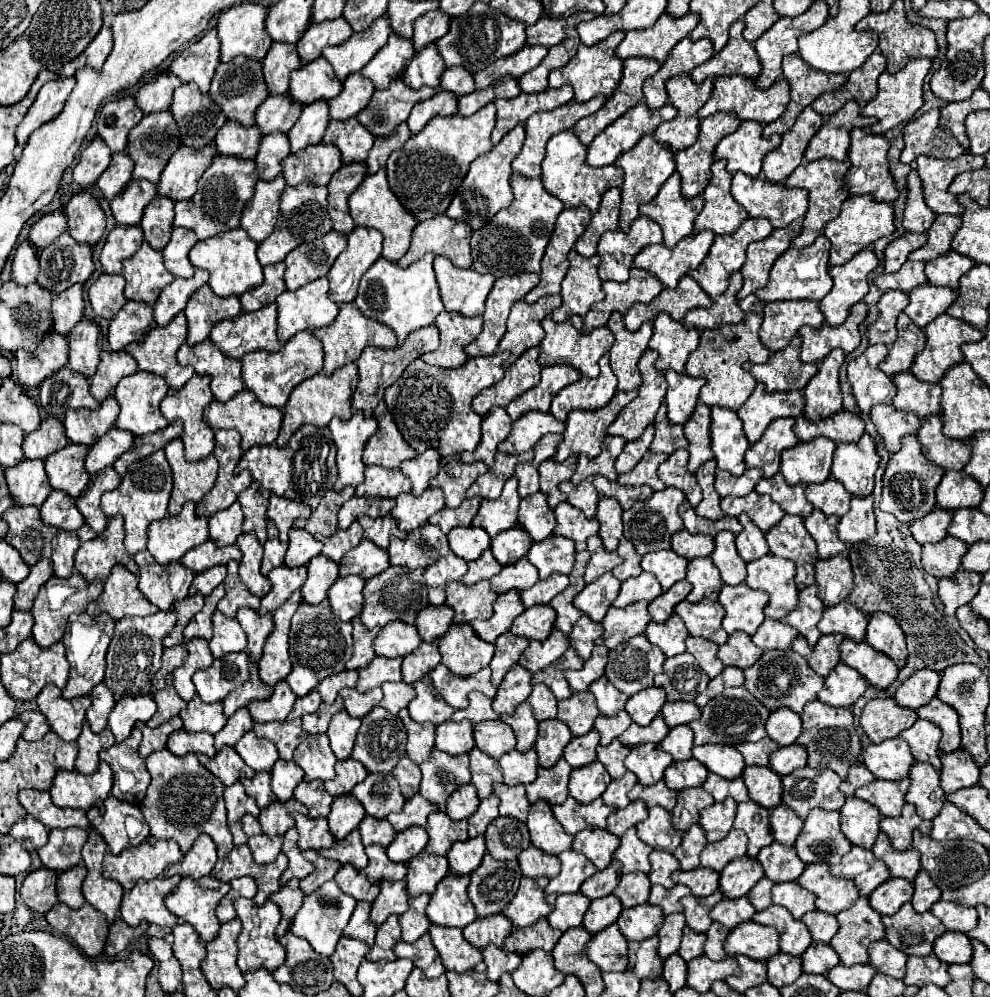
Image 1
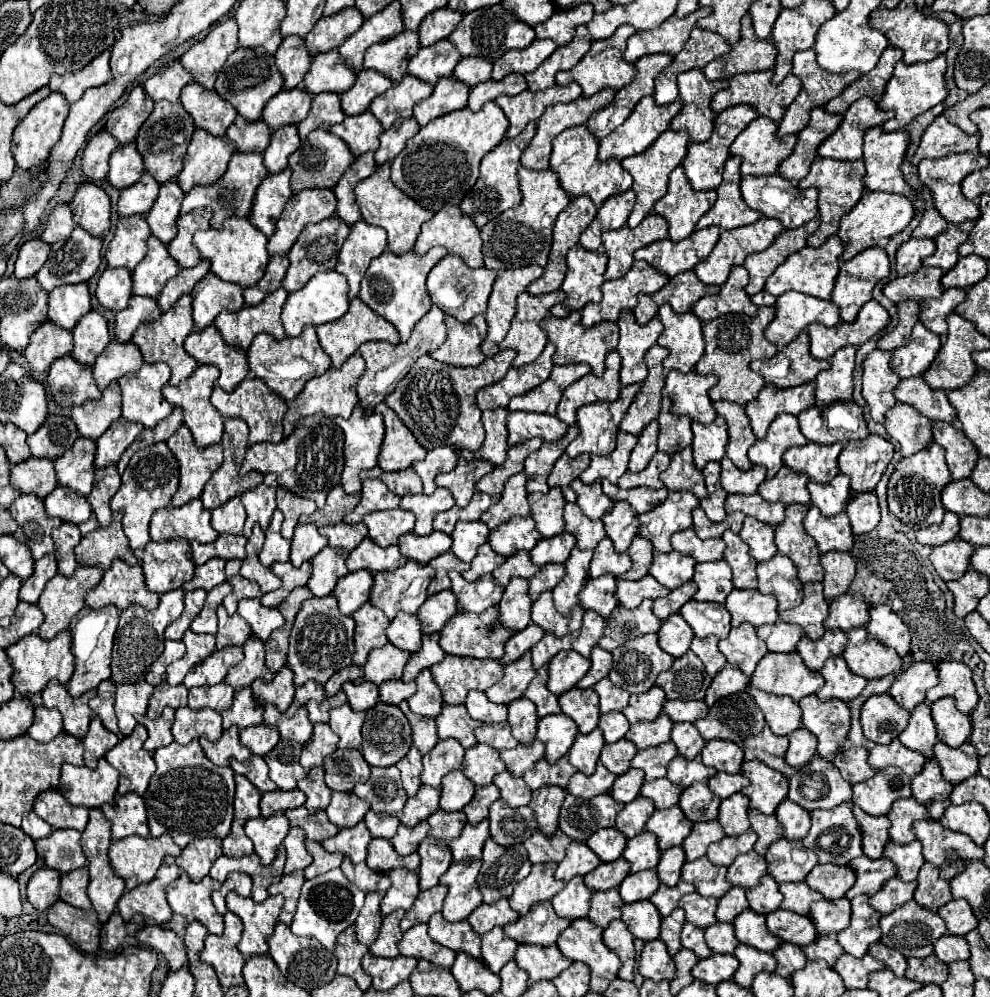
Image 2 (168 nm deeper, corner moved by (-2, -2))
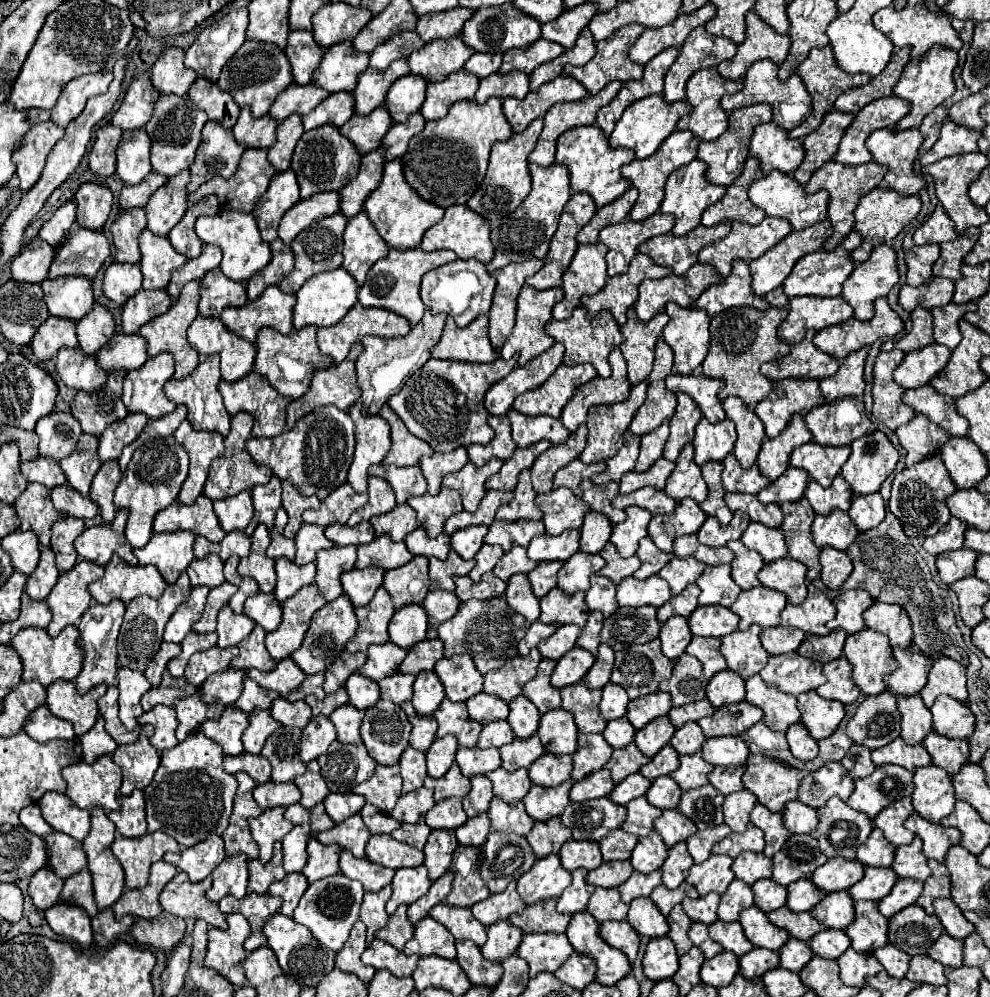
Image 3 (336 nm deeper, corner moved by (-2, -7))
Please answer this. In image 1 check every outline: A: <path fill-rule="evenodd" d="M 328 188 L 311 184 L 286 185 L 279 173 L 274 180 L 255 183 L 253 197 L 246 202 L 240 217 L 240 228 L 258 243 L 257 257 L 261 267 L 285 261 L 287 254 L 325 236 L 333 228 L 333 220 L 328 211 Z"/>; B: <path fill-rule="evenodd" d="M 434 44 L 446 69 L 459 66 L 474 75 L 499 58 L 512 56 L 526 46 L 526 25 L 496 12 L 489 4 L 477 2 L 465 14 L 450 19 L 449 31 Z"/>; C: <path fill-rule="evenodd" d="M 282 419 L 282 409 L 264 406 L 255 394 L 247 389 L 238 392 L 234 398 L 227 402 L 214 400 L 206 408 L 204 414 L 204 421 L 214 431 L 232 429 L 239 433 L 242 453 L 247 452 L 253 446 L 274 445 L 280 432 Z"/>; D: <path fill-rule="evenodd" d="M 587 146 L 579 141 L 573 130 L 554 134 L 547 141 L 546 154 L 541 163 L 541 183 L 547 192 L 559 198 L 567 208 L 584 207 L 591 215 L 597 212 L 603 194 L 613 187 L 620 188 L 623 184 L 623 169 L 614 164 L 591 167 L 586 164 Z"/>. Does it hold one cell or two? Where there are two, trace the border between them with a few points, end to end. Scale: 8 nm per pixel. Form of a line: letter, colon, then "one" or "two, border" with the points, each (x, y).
A: two, border (285, 184), (278, 201), (278, 216), (273, 228), (258, 243)
B: one
C: one
D: one

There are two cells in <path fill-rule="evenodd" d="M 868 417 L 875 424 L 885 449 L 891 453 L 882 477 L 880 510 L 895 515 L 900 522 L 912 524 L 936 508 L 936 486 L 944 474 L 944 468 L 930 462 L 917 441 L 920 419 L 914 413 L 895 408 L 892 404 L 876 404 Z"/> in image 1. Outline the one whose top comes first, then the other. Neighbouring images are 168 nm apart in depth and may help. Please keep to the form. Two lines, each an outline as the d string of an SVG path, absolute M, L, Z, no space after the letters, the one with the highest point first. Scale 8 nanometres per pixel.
M876 404L868 417L875 424L882 444L890 453L900 450L903 436L916 434L920 428L920 419L916 414L899 410L892 404Z
M906 434L901 438L901 448L891 453L882 477L880 510L895 515L900 522L912 524L936 508L936 486L944 474L944 468L930 462L917 441L916 434Z

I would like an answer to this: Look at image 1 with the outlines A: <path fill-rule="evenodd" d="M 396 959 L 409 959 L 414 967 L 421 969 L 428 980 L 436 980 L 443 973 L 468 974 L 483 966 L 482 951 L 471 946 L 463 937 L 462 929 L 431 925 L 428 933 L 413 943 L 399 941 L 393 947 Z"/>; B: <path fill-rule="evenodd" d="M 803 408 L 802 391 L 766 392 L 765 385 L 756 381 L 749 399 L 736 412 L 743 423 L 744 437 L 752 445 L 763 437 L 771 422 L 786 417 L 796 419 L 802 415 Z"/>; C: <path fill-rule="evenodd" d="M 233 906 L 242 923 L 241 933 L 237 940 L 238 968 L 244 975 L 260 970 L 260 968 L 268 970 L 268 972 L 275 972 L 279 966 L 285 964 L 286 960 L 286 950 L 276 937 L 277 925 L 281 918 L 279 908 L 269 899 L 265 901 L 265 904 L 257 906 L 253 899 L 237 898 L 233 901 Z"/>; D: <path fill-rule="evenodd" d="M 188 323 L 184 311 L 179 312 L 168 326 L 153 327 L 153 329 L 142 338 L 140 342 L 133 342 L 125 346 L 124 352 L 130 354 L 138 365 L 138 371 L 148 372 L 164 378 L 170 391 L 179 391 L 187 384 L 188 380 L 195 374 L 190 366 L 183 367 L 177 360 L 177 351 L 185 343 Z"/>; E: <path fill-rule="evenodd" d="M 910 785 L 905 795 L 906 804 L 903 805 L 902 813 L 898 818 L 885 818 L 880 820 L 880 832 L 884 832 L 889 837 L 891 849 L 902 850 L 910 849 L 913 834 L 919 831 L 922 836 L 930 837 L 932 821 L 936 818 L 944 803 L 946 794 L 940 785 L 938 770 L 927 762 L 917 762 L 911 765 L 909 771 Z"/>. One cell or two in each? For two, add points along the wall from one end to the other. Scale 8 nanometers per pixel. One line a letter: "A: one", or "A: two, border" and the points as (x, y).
A: two, border (428, 932), (431, 943), (446, 971)
B: one
C: one
D: one
E: two, border (906, 803), (910, 803), (923, 818), (932, 820)

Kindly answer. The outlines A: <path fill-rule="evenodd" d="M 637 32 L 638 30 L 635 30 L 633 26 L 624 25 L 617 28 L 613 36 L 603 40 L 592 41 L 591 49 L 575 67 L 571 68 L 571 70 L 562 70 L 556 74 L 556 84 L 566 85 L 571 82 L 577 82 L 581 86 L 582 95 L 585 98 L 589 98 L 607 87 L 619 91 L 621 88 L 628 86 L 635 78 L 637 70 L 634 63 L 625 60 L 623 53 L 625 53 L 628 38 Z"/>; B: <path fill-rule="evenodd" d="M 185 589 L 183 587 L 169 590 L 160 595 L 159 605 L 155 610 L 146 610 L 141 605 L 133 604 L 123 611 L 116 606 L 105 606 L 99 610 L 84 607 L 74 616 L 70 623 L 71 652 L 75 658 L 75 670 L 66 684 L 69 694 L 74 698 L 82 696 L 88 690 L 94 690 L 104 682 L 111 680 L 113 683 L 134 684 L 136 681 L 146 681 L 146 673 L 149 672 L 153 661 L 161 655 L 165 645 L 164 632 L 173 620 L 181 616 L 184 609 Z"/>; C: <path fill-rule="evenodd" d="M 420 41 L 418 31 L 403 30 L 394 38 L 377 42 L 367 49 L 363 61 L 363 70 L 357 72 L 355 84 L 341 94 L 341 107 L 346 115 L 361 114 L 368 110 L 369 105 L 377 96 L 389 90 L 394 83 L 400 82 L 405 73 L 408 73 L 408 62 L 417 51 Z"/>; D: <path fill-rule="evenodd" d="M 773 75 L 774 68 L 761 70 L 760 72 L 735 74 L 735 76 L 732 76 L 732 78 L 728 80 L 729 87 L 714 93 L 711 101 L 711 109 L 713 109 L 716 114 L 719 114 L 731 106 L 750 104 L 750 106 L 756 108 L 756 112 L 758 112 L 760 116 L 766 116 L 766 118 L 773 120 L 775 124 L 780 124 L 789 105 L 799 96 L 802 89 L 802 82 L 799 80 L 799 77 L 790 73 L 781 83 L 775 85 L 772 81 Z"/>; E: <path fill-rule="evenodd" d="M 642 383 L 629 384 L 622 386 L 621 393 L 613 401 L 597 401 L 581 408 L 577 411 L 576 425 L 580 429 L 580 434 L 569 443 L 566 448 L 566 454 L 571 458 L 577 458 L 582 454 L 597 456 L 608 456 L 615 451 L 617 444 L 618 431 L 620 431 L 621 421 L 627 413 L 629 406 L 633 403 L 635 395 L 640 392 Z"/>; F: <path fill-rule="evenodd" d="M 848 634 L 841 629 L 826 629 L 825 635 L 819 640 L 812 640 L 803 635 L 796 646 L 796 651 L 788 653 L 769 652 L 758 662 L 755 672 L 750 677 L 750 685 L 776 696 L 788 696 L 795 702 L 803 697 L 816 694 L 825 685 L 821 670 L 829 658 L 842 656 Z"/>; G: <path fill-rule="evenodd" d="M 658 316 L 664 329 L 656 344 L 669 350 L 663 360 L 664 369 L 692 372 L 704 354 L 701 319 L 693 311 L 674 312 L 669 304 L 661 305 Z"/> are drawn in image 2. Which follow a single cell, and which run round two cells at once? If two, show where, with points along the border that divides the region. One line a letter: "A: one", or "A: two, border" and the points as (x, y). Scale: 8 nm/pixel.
A: one
B: two, border (120, 611), (111, 650), (110, 678)
C: two, border (364, 69), (372, 68), (380, 71), (393, 83)
D: one
E: one
F: two, border (795, 651), (810, 669), (819, 671)
G: one

